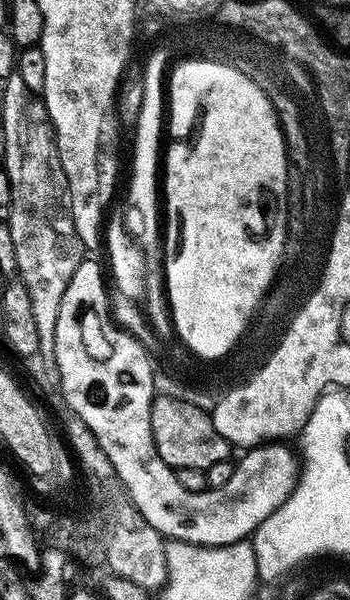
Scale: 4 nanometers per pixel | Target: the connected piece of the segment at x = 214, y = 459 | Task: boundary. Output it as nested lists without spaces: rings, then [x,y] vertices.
[[[158,394],[150,409],[152,424],[152,440],[156,444],[156,452],[160,452],[160,460],[173,466],[175,471],[180,468],[196,468],[207,470],[212,464],[220,464],[231,457],[232,447],[220,432],[216,432],[213,417],[203,407],[185,402],[172,396]]]

